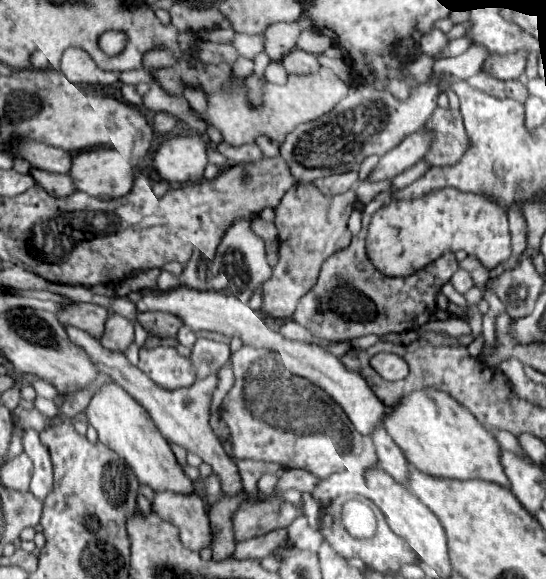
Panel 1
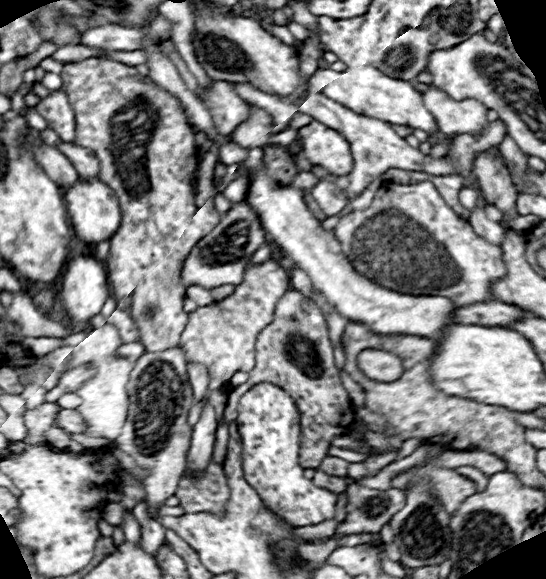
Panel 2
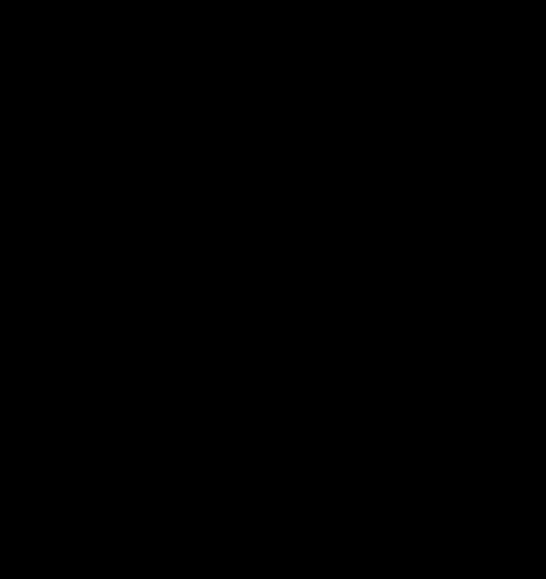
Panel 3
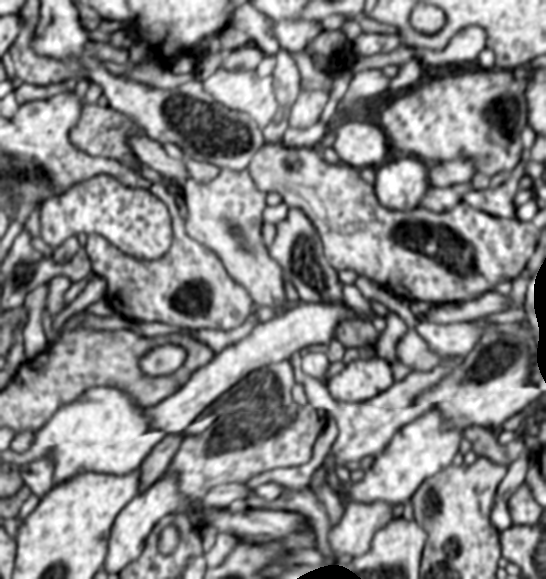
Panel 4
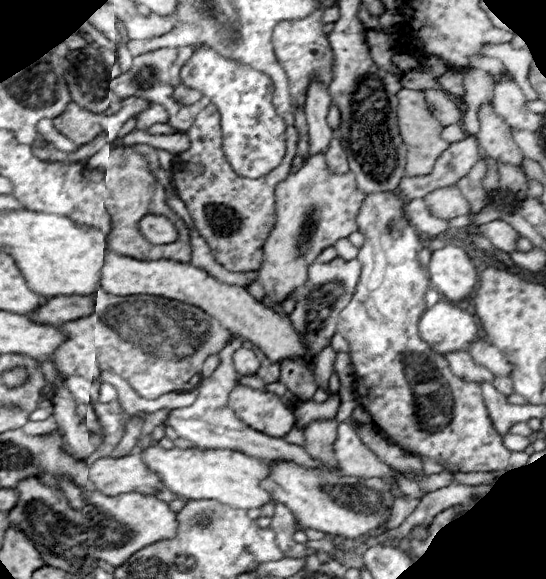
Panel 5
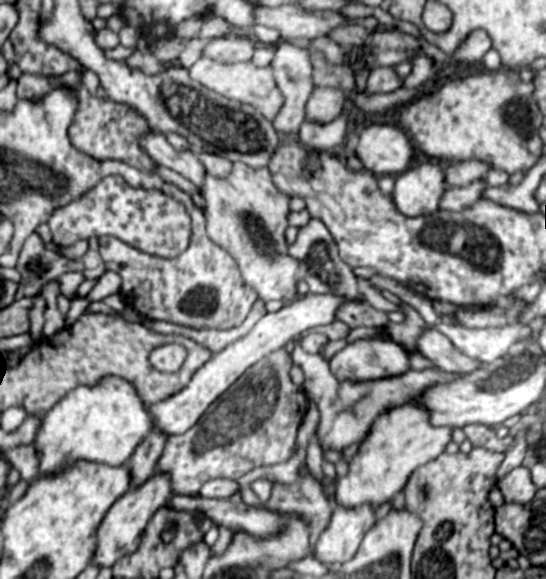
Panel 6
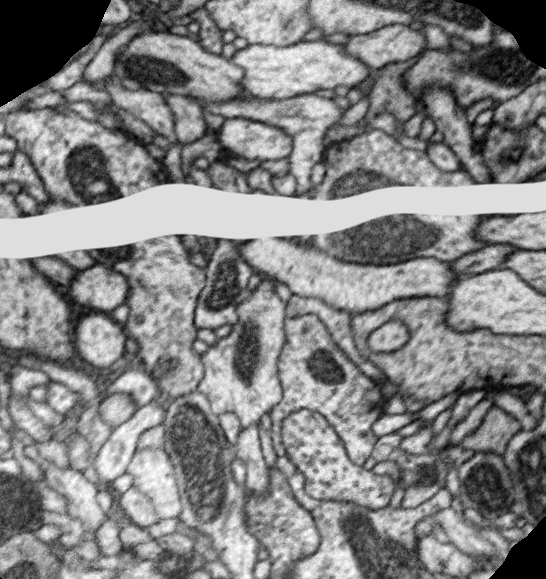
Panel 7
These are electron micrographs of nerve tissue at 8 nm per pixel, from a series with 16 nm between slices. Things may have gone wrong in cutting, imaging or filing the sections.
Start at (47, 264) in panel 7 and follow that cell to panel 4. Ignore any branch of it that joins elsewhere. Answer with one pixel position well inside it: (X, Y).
(446, 174)

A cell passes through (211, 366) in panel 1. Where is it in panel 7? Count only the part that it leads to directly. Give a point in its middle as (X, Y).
(285, 185)

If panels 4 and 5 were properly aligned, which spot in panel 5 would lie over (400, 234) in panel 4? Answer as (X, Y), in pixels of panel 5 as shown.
(410, 359)

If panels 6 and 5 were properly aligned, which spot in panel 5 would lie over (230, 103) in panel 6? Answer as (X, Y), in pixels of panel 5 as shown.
(396, 137)

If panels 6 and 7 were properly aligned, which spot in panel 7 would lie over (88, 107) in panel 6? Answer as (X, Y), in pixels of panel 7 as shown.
(282, 553)

